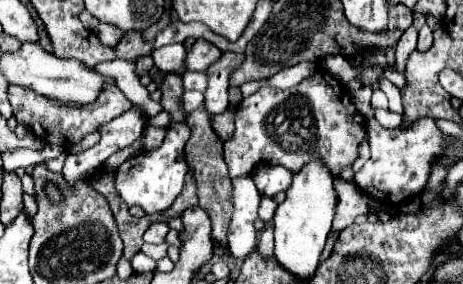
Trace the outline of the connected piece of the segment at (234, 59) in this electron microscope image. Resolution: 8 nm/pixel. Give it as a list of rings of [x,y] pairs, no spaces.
[[[224,52],[222,58],[214,62],[210,70],[206,70],[208,88],[204,92],[204,98],[206,98],[204,106],[210,114],[220,114],[228,108],[228,80],[230,80],[230,74],[236,70],[236,66],[242,64],[242,58],[244,54]]]

